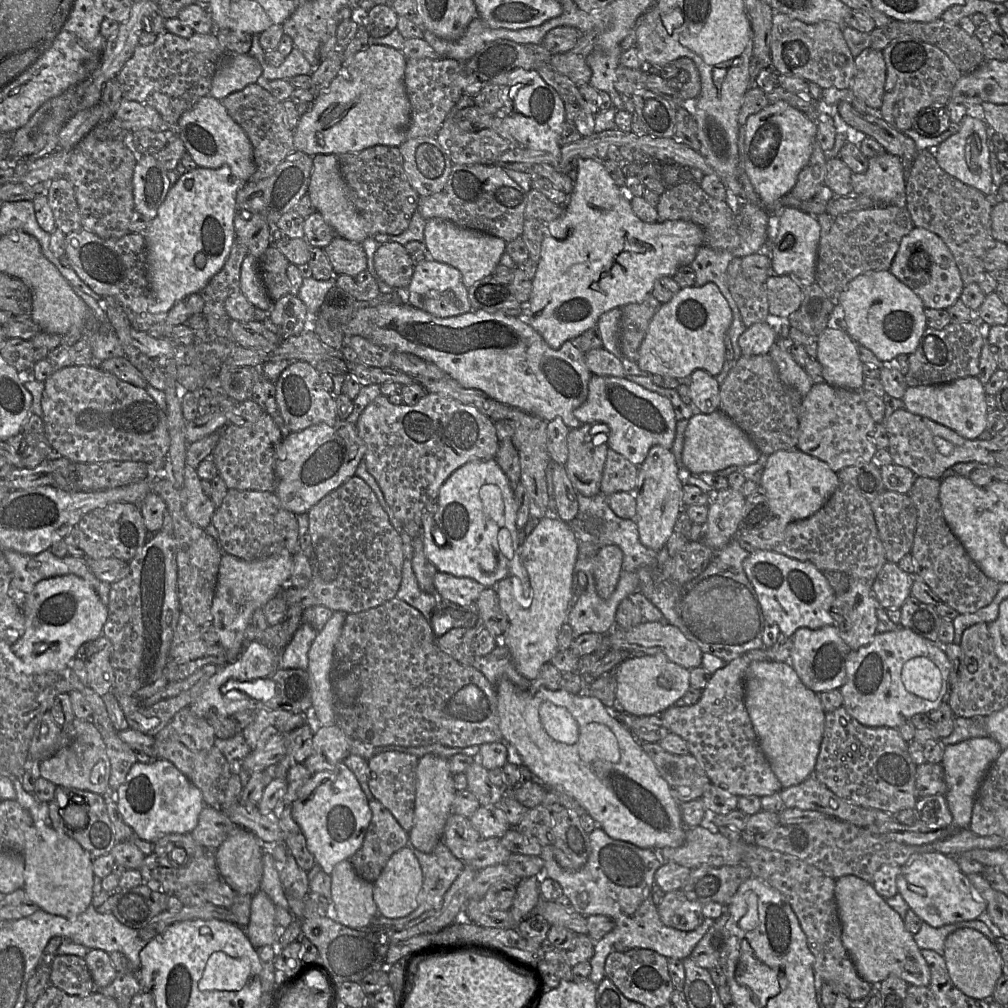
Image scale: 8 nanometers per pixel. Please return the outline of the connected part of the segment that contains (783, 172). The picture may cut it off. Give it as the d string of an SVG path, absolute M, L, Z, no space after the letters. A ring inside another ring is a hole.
M784 101L770 102L770 104L751 115L745 124L745 143L744 143L744 171L753 185L756 193L760 198L760 203L769 213L769 221L767 227L767 238L765 241L765 249L769 246L778 232L779 212L774 213L771 209L785 195L789 194L793 189L798 174L809 160L813 143L816 141L817 124L810 119L805 113L790 106Z

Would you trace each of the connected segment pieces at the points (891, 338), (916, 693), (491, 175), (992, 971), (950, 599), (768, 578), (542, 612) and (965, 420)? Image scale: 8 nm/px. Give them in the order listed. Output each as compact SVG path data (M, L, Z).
M889 270L869 271L851 280L840 296L844 310L844 330L859 345L868 348L884 365L899 354L911 354L926 329L926 317L922 300Z
M903 627L891 632L877 633L868 645L860 647L857 650L850 651L846 658L846 681L840 688L843 696L843 706L846 711L862 725L868 727L888 727L897 729L901 725L905 724L915 714L928 714L929 712L939 708L942 701L947 702L951 685L951 672L952 664L944 652L943 646L940 644L933 643L932 641L914 633L912 630Z
M454 164L443 190L429 196L420 196L417 210L426 221L441 218L463 228L497 236L508 243L521 236L523 232L526 205L527 193L509 177L502 166L498 164Z
M960 928L946 939L943 955L949 975L965 995L975 999L985 999L990 1003L998 979L1002 976L1002 958L992 941L973 928Z
M917 476L908 492L917 510L910 552L915 564L915 577L923 580L943 603L959 614L974 613L993 601L1000 583L980 570L946 523L939 500L940 483L940 479Z
M759 550L750 553L743 568L757 595L767 624L777 624L781 632L791 637L799 628L819 629L835 625L831 606L836 593L823 573L811 562L786 555Z
M548 511L547 516L540 519L520 544L523 575L529 579L531 587L530 605L523 608L516 600L515 590L521 593L522 589L517 577L509 576L495 584L500 608L507 619L506 630L501 637L495 637L496 643L504 643L518 673L530 681L533 681L541 668L550 663L559 652L558 634L562 625L567 622L578 545L576 533L570 525Z
M967 376L941 385L907 387L903 396L905 408L955 431L967 439L977 439L987 426L987 404L984 385L976 376Z

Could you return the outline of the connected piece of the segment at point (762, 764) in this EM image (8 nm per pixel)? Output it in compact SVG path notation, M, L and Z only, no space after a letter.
M765 647L741 655L712 674L697 703L673 706L659 714L669 732L685 740L710 782L736 796L762 797L783 789L759 746L745 706L746 670L751 662L765 660L769 660Z

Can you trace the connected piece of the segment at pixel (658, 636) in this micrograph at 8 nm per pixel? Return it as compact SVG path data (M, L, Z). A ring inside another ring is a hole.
M645 620L643 623L630 629L613 627L609 632L609 644L612 649L625 650L631 656L663 653L669 660L688 670L699 666L702 667L703 652L699 646L690 641L679 628L666 621L649 622Z

